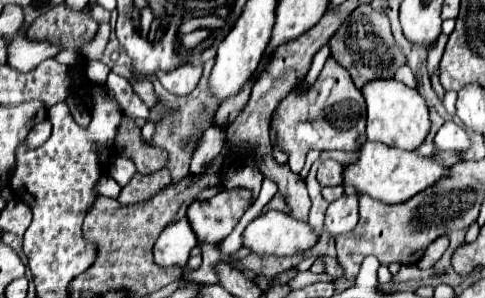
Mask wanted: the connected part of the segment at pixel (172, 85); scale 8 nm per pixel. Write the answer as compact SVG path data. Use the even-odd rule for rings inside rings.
M183 65L183 67L177 67L173 71L167 71L167 73L159 73L157 75L161 85L175 93L175 95L189 95L195 85L199 83L199 77L201 77L201 67L193 67L193 65Z

